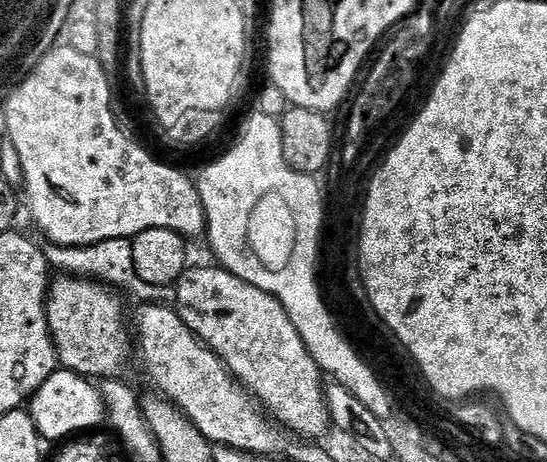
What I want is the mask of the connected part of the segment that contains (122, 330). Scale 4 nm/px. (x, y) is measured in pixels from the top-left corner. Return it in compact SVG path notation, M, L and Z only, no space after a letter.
M67 274L58 278L46 293L46 317L59 365L67 372L77 372L87 378L117 377L130 356L130 348L132 352L132 332L128 327L128 312L126 316L122 309L122 296L105 284L89 279Z

